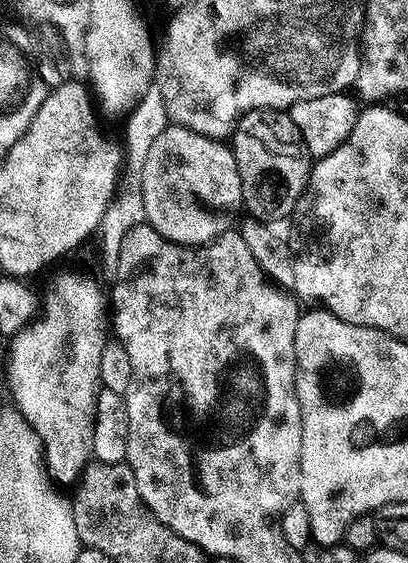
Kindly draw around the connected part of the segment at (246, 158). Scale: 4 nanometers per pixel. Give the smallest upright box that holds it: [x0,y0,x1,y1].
[232,110,312,222]

